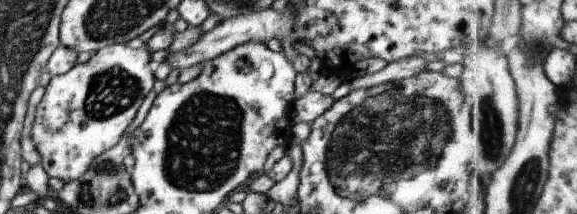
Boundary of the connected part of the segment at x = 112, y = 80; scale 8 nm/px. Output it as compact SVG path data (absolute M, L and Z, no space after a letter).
M128 43L111 44L101 48L88 62L76 63L72 70L51 78L32 126L32 142L48 176L66 182L76 180L96 156L120 142L157 80L150 54L145 44L138 48Z

